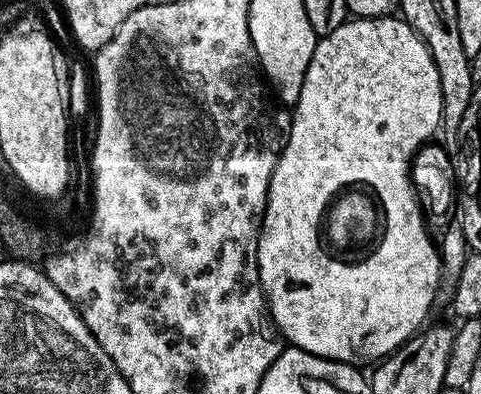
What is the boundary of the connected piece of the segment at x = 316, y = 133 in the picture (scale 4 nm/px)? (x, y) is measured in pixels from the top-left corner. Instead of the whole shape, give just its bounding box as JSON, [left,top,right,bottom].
[258,17,442,364]

